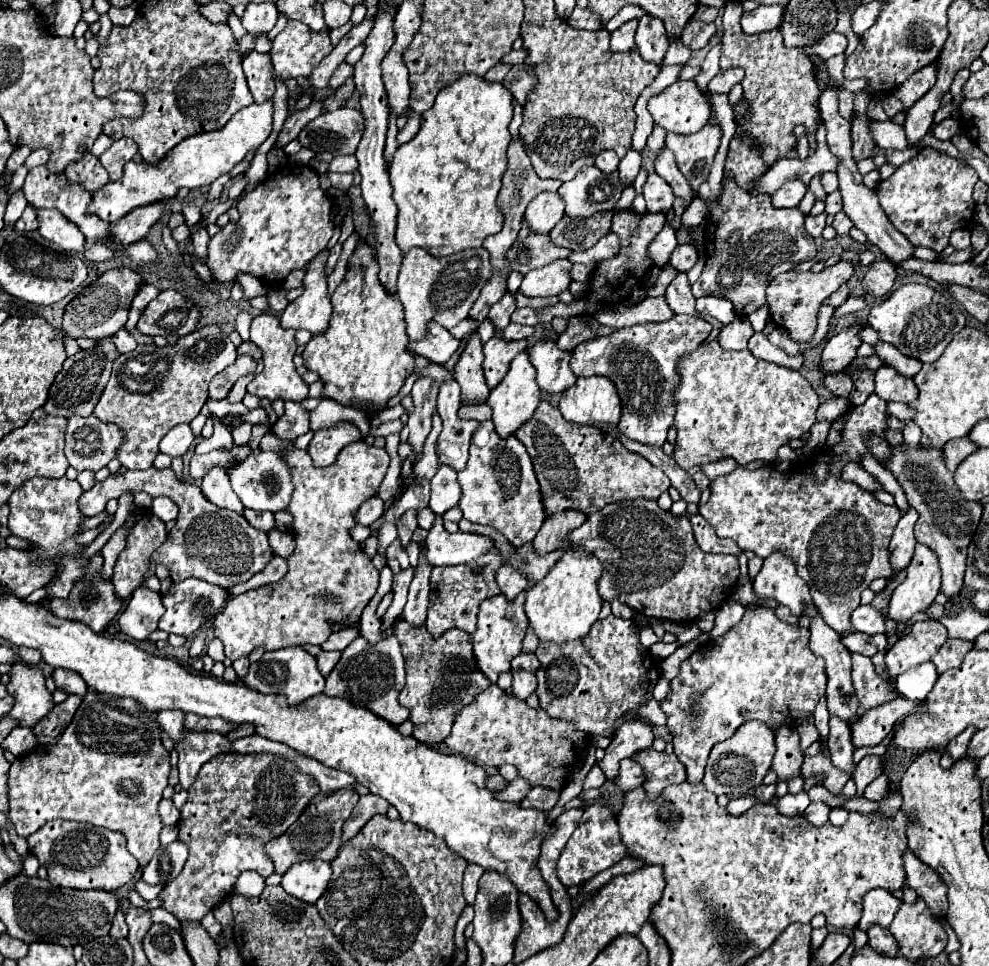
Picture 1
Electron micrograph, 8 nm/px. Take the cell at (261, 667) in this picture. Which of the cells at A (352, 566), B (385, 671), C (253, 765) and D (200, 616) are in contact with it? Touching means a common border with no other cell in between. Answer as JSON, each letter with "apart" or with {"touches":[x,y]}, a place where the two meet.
{"A":{"touches":[284,647]},"B":{"touches":[324,684]},"C":"apart","D":"apart"}

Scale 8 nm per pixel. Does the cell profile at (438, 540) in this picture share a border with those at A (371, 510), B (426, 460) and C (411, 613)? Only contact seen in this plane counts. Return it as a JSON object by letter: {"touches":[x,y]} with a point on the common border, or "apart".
{"A":"apart","B":"apart","C":{"touches":[423,556]}}

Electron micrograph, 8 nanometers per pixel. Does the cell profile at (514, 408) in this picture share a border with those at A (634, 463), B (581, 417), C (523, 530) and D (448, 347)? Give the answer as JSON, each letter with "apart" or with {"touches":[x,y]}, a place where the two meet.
{"A":{"touches":[531,417]},"B":"apart","C":{"touches":[501,435]},"D":"apart"}

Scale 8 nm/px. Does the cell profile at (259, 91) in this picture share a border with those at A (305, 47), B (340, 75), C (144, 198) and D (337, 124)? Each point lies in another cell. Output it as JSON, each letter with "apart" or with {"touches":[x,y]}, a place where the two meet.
{"A":{"touches":[271,62]},"B":"apart","C":{"touches":[262,101]},"D":"apart"}

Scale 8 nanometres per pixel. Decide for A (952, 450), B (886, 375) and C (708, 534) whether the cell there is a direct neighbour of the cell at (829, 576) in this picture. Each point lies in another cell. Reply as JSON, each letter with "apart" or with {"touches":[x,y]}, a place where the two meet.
{"A":"apart","B":{"touches":[879,397]},"C":{"touches":[718,535]}}

